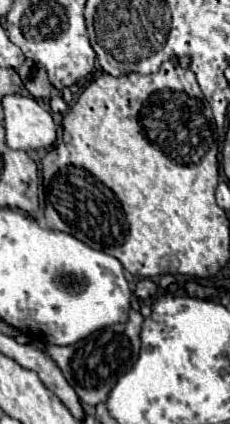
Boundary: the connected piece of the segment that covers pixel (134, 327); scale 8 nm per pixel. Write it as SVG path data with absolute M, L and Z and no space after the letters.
M130 310L130 320L126 324L114 324L114 326L102 328L90 334L88 338L84 338L82 342L76 342L74 346L48 346L46 348L48 356L58 364L68 384L76 390L80 402L90 404L90 406L104 402L106 394L110 392L110 386L114 386L114 382L118 382L118 378L134 366L140 354L142 322L144 322L142 314L136 310Z

